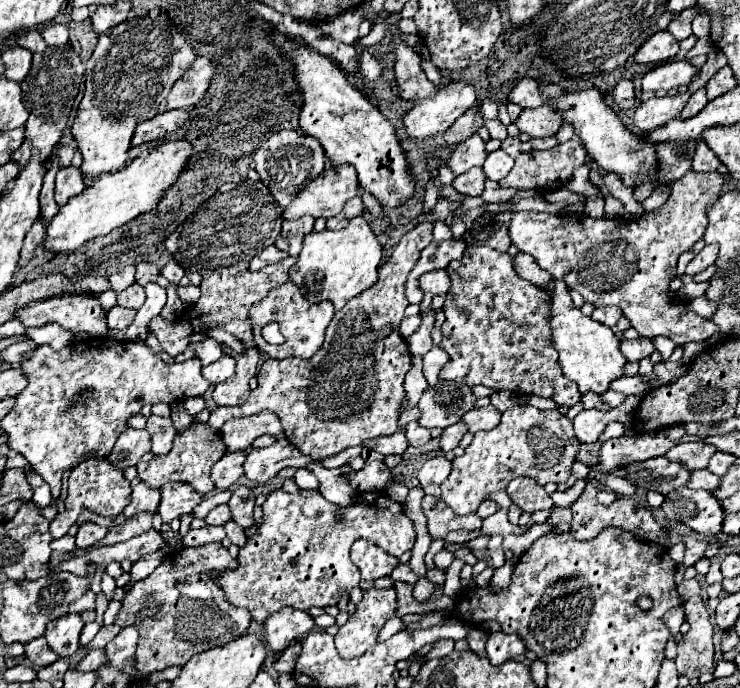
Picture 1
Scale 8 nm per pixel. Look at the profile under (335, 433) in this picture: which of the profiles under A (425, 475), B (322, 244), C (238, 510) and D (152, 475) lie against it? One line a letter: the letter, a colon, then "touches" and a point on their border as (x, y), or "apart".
A: apart
B: touches (361, 293)
C: apart
D: touches (212, 427)

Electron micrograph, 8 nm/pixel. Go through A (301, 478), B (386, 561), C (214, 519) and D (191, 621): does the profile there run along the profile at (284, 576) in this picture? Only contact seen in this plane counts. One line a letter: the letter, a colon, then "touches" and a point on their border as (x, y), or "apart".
A: touches (311, 489)
B: touches (372, 542)
C: apart
D: touches (223, 590)

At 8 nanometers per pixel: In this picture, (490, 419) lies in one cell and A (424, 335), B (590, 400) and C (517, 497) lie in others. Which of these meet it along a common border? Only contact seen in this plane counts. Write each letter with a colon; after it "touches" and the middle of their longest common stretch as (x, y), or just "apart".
A: apart
B: apart
C: apart

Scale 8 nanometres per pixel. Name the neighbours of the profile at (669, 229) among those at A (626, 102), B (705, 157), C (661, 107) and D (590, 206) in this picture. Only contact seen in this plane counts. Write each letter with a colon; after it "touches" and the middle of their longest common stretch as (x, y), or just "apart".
A: apart
B: touches (702, 172)
C: apart
D: touches (592, 217)

